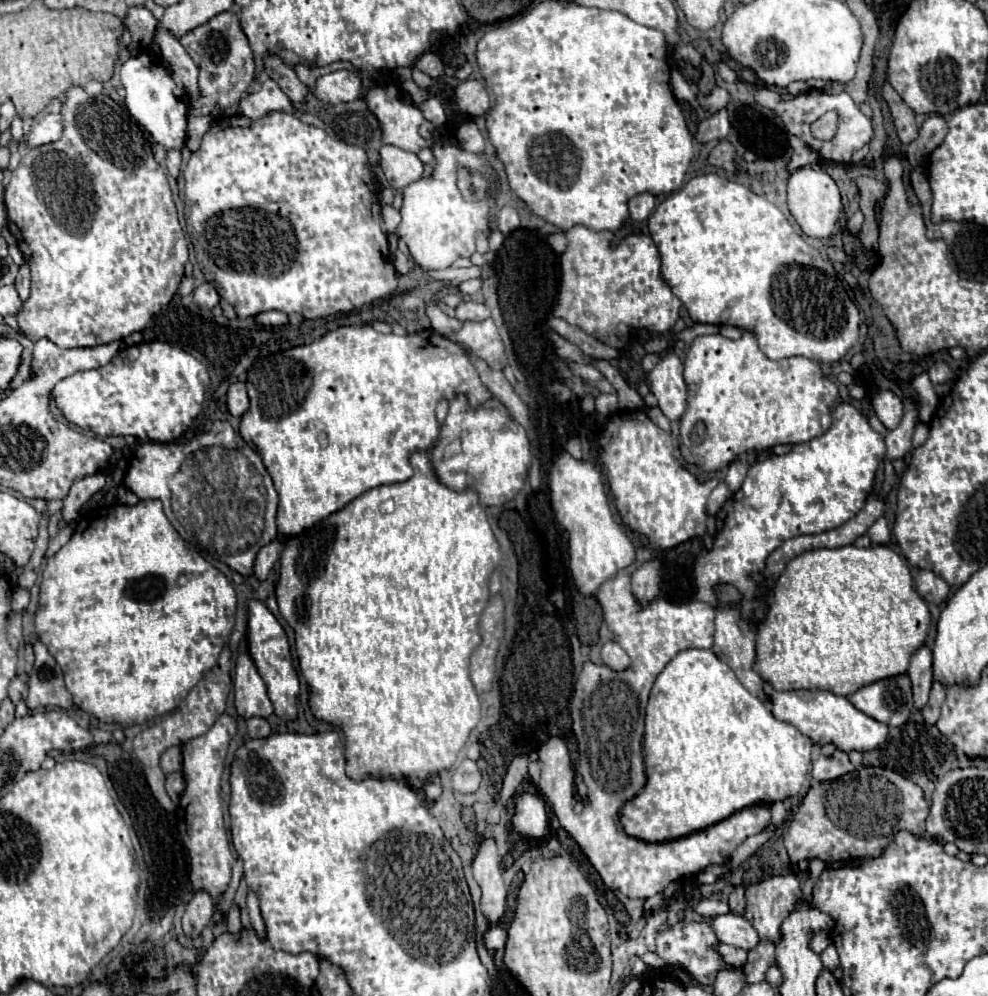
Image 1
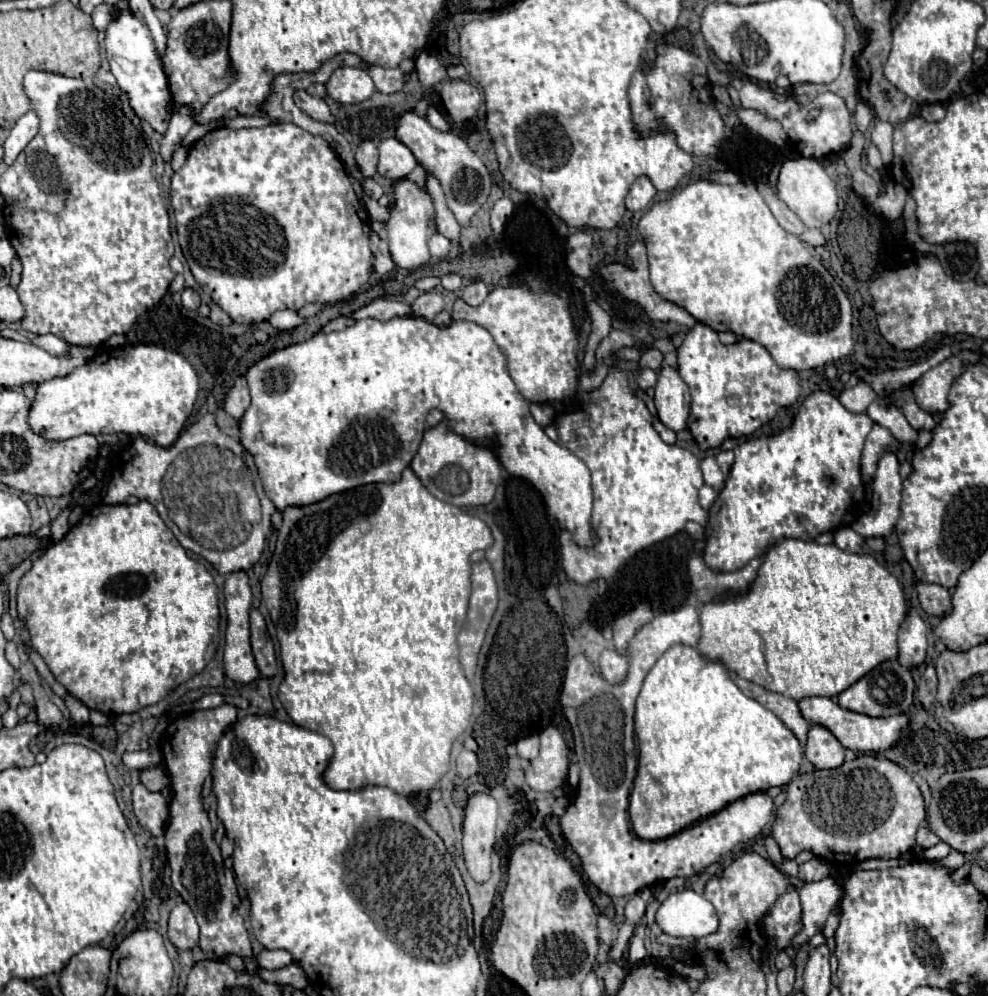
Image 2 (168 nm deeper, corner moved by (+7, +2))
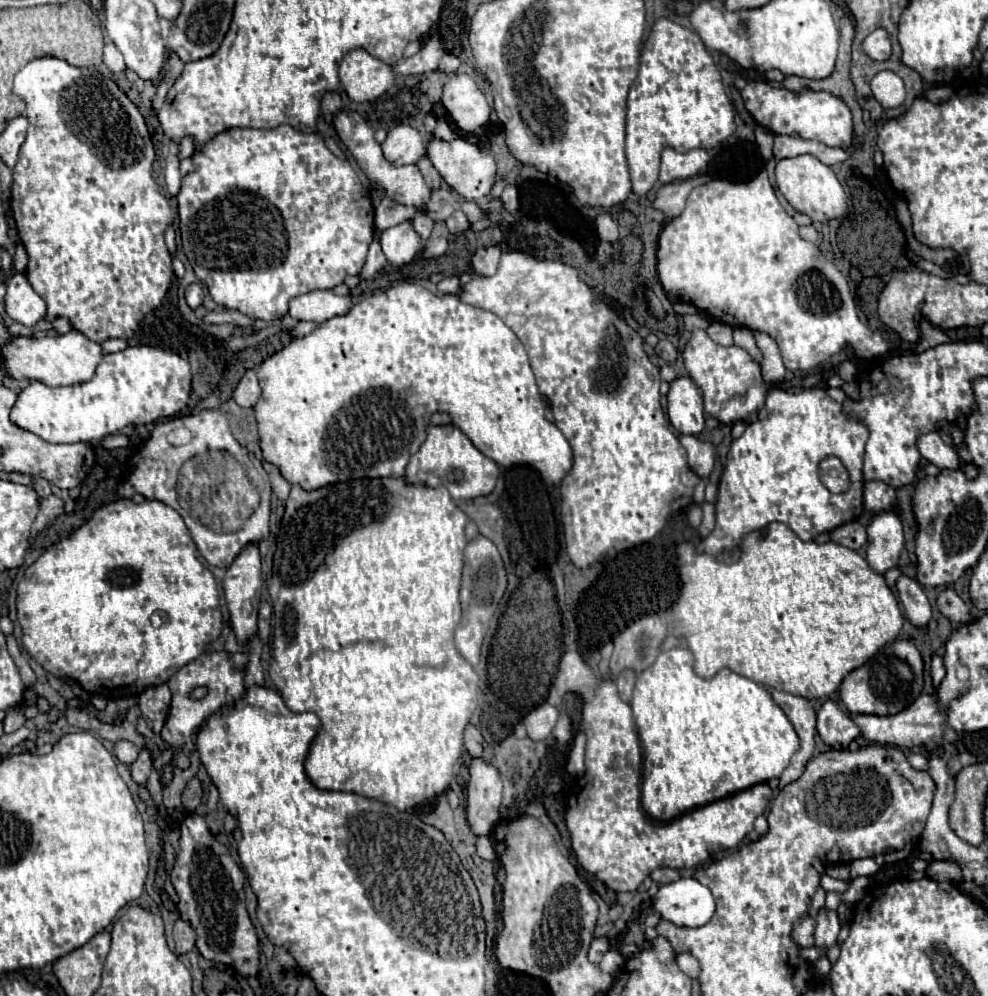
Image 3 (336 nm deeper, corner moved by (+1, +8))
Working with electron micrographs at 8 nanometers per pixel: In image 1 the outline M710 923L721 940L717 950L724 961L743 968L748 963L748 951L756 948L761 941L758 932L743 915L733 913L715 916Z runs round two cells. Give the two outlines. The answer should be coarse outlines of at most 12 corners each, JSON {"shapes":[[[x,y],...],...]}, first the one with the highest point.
{"shapes":[[[733,913],[710,920],[721,943],[750,951],[761,941],[752,924]],[[720,943],[717,950],[724,961],[743,968],[748,951]]]}

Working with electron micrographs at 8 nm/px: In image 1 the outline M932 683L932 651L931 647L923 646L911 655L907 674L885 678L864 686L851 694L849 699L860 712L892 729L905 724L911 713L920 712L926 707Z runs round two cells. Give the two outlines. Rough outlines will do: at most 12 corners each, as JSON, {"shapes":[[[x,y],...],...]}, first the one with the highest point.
{"shapes":[[[931,647],[911,655],[907,675],[913,711],[928,703],[933,683]],[[907,674],[864,686],[849,697],[889,729],[913,713]]]}

